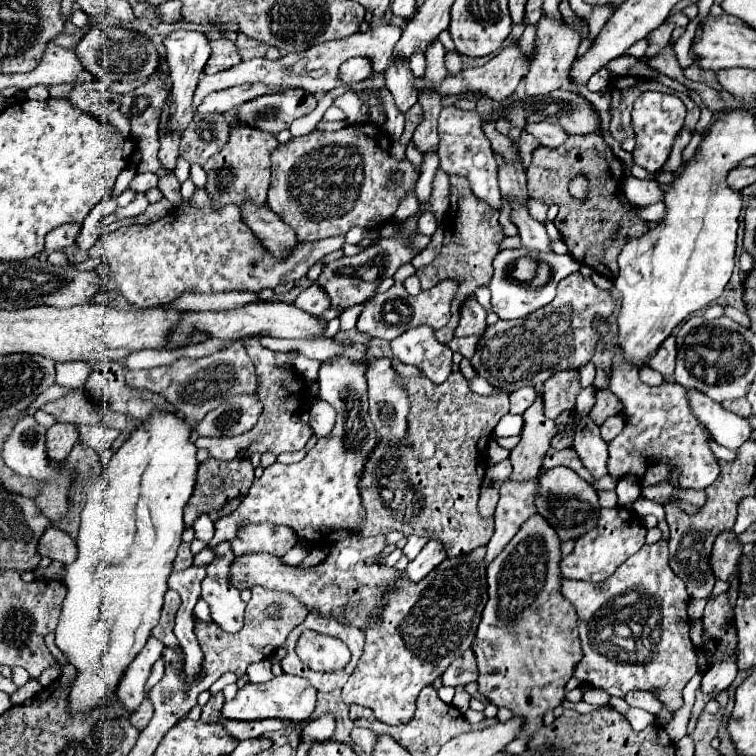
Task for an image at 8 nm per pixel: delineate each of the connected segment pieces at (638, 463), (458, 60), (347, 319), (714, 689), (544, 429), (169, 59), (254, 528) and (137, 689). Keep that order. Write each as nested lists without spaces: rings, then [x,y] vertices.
[[[618,365],[610,377],[610,391],[622,401],[622,415],[626,419],[622,433],[608,445],[608,473],[614,481],[632,475],[640,487],[650,487],[670,481],[672,475],[678,473],[678,487],[696,491],[716,481],[720,467],[708,445],[710,433],[692,413],[688,391],[682,385],[672,381],[658,386],[646,385],[640,381],[638,369]]]
[[[454,51],[446,53],[446,69],[448,73],[460,73],[462,71],[462,57]]]
[[[358,305],[356,309],[348,309],[340,315],[340,331],[348,331],[352,327],[356,327],[356,321],[358,321],[358,315],[362,311],[362,305]]]
[[[732,659],[724,661],[722,665],[714,665],[714,669],[710,669],[710,671],[704,673],[702,683],[700,683],[700,691],[704,695],[714,697],[716,693],[720,693],[722,689],[726,689],[734,681],[736,673],[738,673],[738,669],[736,669],[736,663]]]
[[[542,395],[530,409],[524,413],[524,429],[522,429],[522,441],[518,447],[512,449],[510,461],[512,461],[512,475],[508,481],[530,481],[536,479],[540,473],[540,465],[544,459],[544,453],[550,447],[550,439],[556,435],[554,421],[548,421],[542,413]]]
[[[178,29],[172,31],[166,39],[164,39],[164,55],[166,55],[166,65],[168,65],[168,73],[172,79],[172,93],[170,93],[170,119],[168,119],[168,131],[174,133],[182,133],[188,123],[194,117],[194,107],[192,107],[192,97],[198,85],[198,77],[210,57],[210,41],[206,37],[198,37],[198,31],[186,31],[186,29]]]
[[[272,523],[242,525],[238,529],[238,535],[232,539],[234,555],[252,551],[282,557],[294,545],[296,545],[296,533],[292,533],[292,529],[286,525],[272,525]]]
[[[150,637],[146,642],[146,647],[140,651],[134,663],[130,663],[130,669],[124,673],[124,679],[118,685],[116,697],[128,713],[138,711],[142,701],[148,697],[146,681],[150,677],[152,665],[161,658],[164,647],[165,645],[156,637]]]

